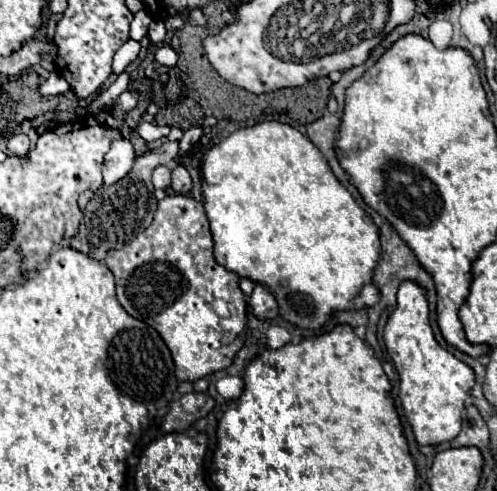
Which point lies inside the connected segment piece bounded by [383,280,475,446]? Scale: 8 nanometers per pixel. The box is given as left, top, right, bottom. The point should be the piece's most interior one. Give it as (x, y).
(434, 384)

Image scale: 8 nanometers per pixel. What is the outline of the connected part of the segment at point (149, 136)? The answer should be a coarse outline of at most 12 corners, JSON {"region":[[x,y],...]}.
{"region":[[141,120],[137,134],[151,142],[169,134],[167,126]]}

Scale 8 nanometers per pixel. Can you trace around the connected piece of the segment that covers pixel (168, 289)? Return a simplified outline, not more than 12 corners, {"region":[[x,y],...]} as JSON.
{"region":[[201,202],[157,204],[105,264],[119,304],[165,340],[177,380],[245,340],[239,276]]}

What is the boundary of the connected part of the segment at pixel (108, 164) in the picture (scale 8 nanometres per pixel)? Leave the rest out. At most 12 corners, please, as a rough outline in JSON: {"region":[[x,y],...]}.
{"region":[[127,138],[113,140],[103,162],[105,184],[133,168],[135,152]]}

